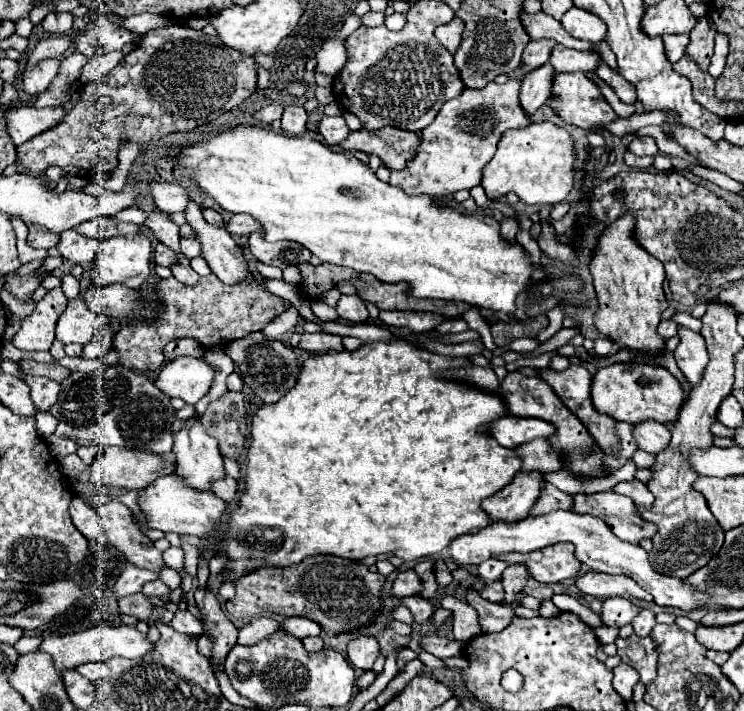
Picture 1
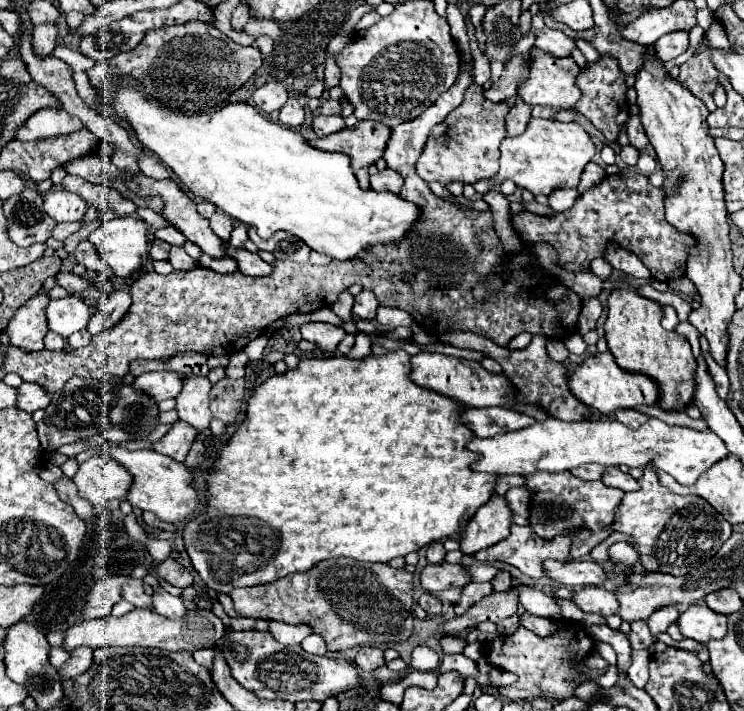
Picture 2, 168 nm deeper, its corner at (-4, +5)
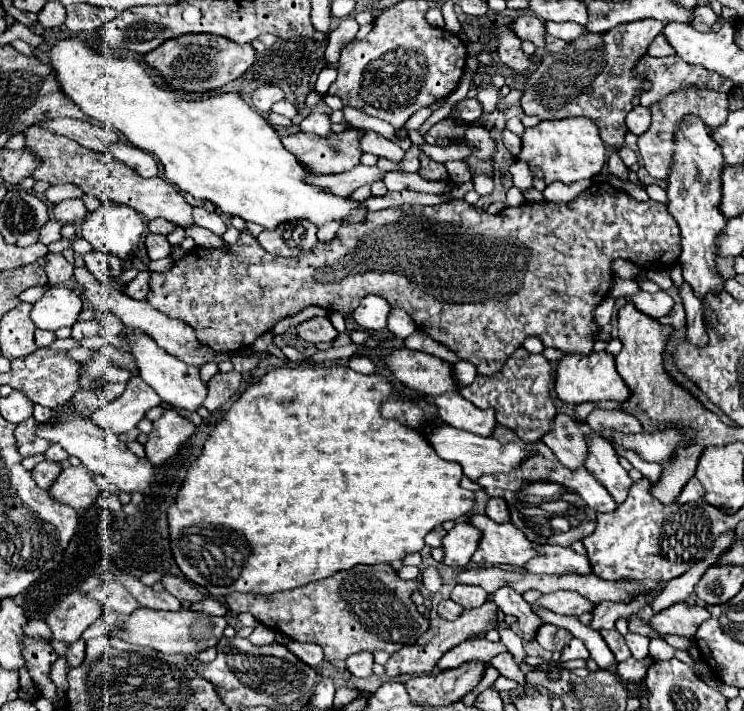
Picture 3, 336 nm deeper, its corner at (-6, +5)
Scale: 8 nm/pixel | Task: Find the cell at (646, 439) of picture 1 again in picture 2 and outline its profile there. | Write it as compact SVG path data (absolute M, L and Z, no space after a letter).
M620 409L620 411L616 411L616 413L614 413L614 419L620 421L620 423L624 423L626 427L632 427L632 429L636 429L636 427L640 427L644 421L648 421L646 415L638 413L638 411L632 411L632 409Z

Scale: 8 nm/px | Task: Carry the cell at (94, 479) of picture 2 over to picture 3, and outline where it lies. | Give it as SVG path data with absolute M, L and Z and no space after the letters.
M68 467L52 485L52 497L74 509L86 509L100 497L100 485L86 467Z

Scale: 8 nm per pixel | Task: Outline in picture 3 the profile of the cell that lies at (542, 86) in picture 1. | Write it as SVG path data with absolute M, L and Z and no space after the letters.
M502 129L502 131L500 131L500 139L502 139L502 143L508 147L508 151L510 151L512 155L516 155L516 153L520 151L522 139L520 139L516 133L512 133L512 131L508 131L508 129Z

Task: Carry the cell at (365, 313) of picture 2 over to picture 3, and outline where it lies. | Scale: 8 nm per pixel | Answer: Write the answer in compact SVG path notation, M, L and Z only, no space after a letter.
M366 295L360 301L360 305L354 309L352 317L360 327L368 331L382 331L386 327L388 311L390 311L390 305L386 303L386 299L378 295Z

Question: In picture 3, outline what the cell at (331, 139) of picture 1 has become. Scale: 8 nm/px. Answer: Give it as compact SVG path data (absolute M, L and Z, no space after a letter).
M312 111L308 117L304 117L304 121L300 123L300 129L316 133L320 137L326 137L326 135L332 135L332 121L326 113L314 113Z

